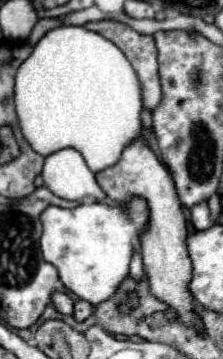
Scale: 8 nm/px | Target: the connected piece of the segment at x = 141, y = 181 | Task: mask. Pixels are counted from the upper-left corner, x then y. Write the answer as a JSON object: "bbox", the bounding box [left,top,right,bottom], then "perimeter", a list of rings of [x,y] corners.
{"bbox":[96,137,202,329],"perimeter":[[[136,137],[122,151],[120,161],[96,173],[96,179],[98,179],[98,185],[106,191],[106,195],[122,207],[128,207],[130,201],[136,197],[148,203],[148,223],[144,231],[140,233],[140,243],[142,243],[144,271],[150,279],[150,291],[160,301],[166,301],[178,313],[180,321],[202,329],[198,315],[192,311],[192,295],[188,291],[188,283],[192,277],[192,263],[186,251],[188,227],[180,209],[180,199],[174,189],[174,181],[166,165],[156,157],[152,147],[142,137]]]}

